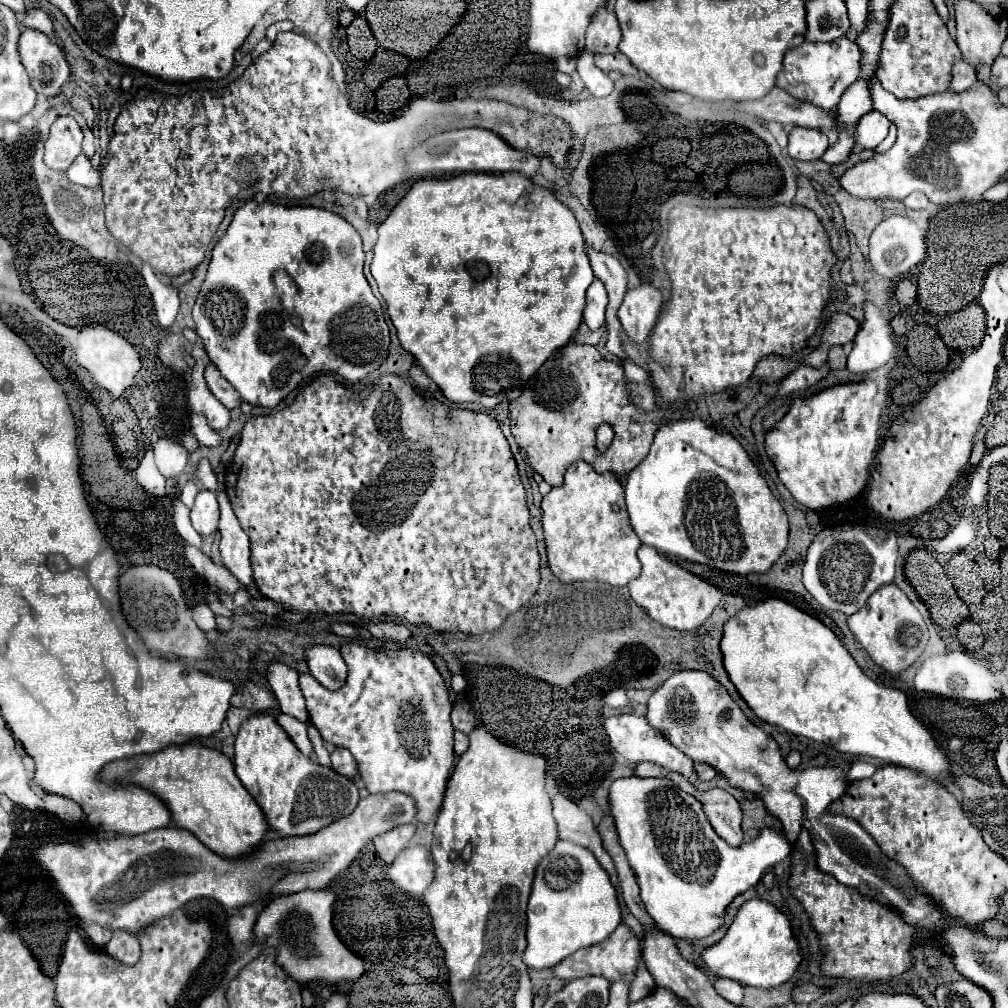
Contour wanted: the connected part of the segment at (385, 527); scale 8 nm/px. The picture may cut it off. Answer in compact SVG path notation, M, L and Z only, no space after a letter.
M318 376L298 390L294 402L268 416L250 418L244 424L236 454L226 466L224 490L230 498L232 510L250 538L252 572L258 592L282 604L292 612L354 612L360 618L398 616L412 626L430 626L438 632L466 632L484 634L496 630L508 614L526 604L538 590L538 550L530 528L530 514L526 508L526 492L520 482L510 446L494 418L486 412L446 410L440 402L422 400L408 380L402 376L382 376L376 386L366 386L360 394L338 382L336 376Z

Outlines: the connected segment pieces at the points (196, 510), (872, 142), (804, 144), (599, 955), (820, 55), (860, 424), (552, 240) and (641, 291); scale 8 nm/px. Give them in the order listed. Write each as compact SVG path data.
M200 490L194 502L194 508L190 510L190 520L194 530L200 536L210 536L218 530L220 520L220 508L218 508L218 492L212 490Z
M880 112L864 114L854 128L854 142L862 148L876 148L889 133L890 122Z
M792 128L788 134L788 154L794 160L818 160L828 148L828 138L820 130Z
M622 922L610 938L602 940L600 944L592 944L590 948L582 948L578 952L574 952L574 956L568 956L566 960L562 960L562 964L556 964L552 968L554 976L568 982L572 978L578 978L578 976L586 976L586 974L604 974L610 982L618 980L620 976L628 976L628 978L634 978L636 974L636 968L638 968L638 940L634 936L634 932Z
M840 36L834 42L804 42L786 52L782 66L784 68L776 80L778 88L820 108L834 110L846 88L860 78L860 48L848 36Z
M872 380L840 384L812 398L794 400L790 412L776 424L774 430L766 434L766 452L772 464L776 466L780 482L788 488L792 498L806 510L820 512L834 504L848 502L866 486L880 428L880 406L874 402L874 398L876 384Z
M460 174L454 178L418 180L410 188L410 192L396 204L390 216L378 226L378 242L374 246L374 260L370 268L378 290L386 300L388 316L398 330L402 348L414 356L414 360L438 384L438 388L450 402L478 402L486 410L492 410L500 402L518 400L536 370L546 360L554 358L562 350L562 346L572 340L582 322L586 288L594 280L586 256L584 238L574 214L562 202L558 202L552 192L536 186L530 178L524 178L522 174Z
M640 284L626 292L622 306L618 308L618 318L624 332L634 342L646 342L658 312L664 304L662 292L652 284Z

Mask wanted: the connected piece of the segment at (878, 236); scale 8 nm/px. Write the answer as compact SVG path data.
M896 214L896 216L890 216L890 218L882 220L870 236L870 256L868 258L870 258L872 270L886 280L896 280L904 272L908 272L910 268L920 264L926 256L924 236L918 236L918 232L922 234L922 230L918 228L918 224L912 224L914 236L908 236L908 226L910 226L910 218Z

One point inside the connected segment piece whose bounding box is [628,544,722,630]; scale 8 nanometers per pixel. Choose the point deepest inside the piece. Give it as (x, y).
(671, 595)

